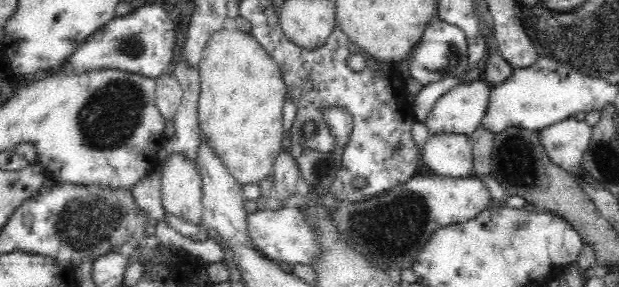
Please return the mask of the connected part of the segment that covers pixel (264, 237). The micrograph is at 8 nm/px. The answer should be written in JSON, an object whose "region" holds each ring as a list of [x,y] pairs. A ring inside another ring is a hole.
{"region":[[[283,207],[278,210],[257,210],[248,214],[245,218],[246,238],[250,240],[254,248],[264,257],[275,263],[287,262],[287,264],[307,264],[309,258],[318,253],[314,246],[314,236],[310,234],[306,222],[302,220],[297,209]]]}

